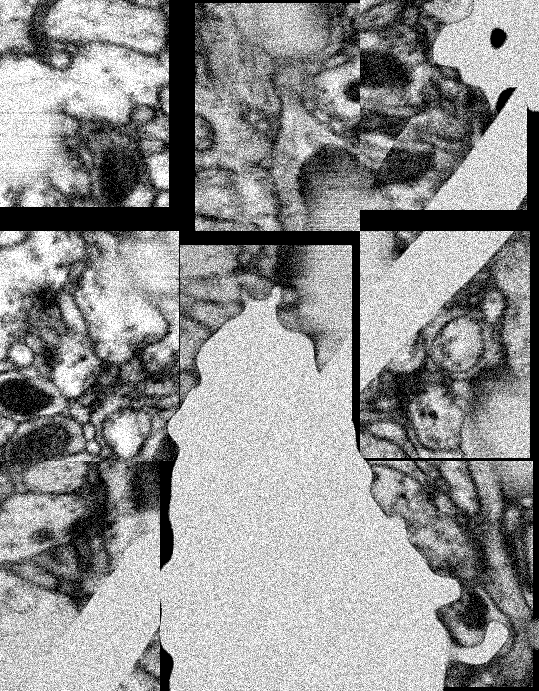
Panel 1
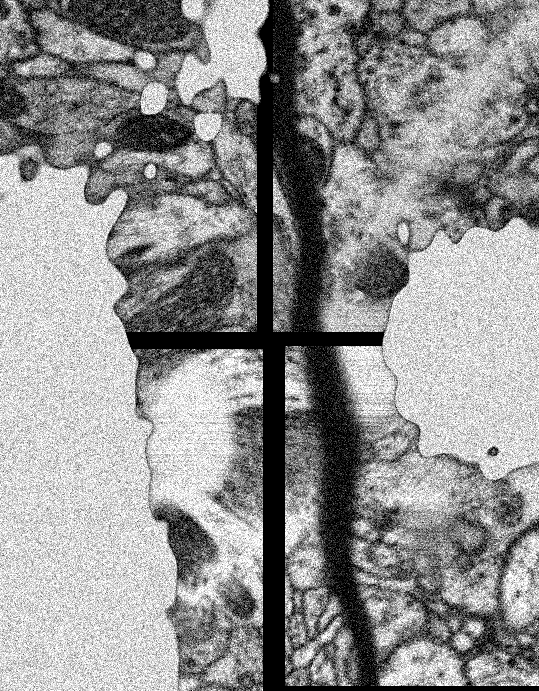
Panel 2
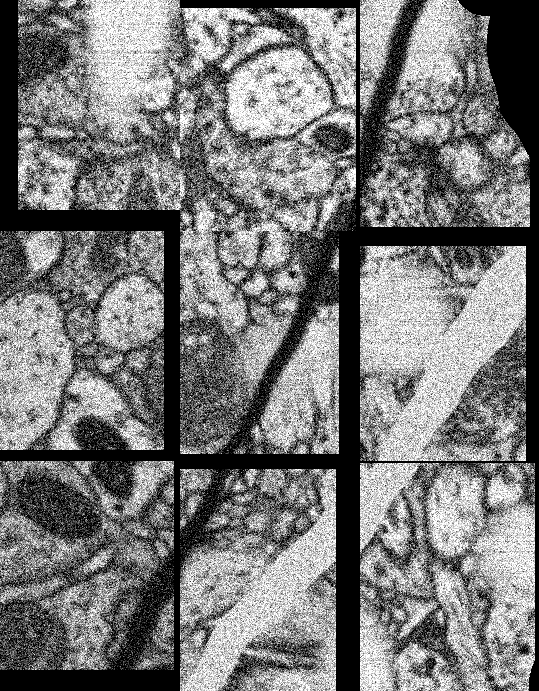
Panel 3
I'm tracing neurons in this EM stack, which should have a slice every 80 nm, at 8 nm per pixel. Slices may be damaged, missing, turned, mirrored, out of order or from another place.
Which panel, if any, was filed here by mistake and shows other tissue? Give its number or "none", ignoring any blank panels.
1

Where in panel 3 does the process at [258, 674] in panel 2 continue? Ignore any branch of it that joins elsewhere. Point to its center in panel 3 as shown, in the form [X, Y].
[131, 554]

